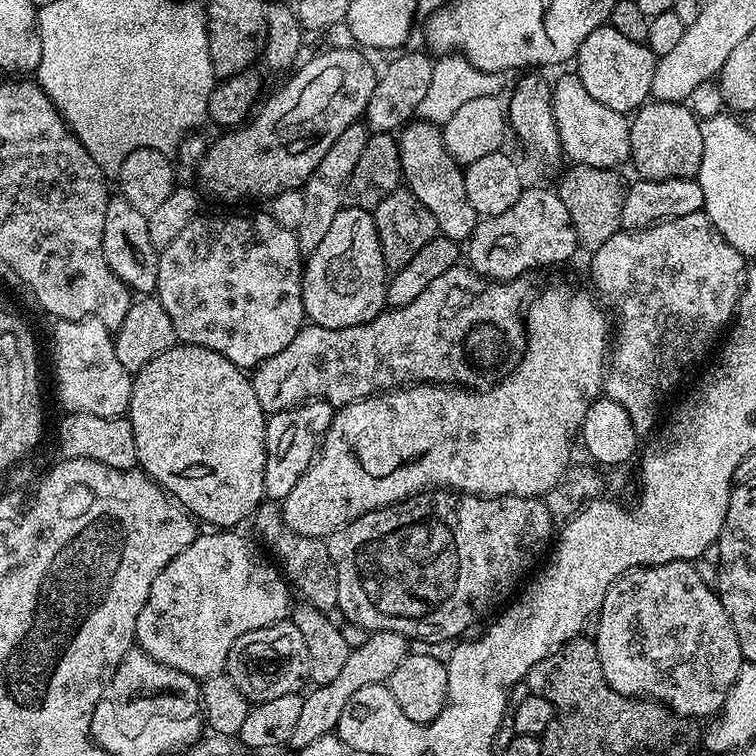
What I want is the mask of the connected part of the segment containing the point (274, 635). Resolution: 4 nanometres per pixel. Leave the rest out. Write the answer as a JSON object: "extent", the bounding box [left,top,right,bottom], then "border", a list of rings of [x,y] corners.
{"extent":[226,622,310,704],"border":[[[290,622],[271,624],[269,628],[250,630],[230,646],[226,674],[252,704],[261,704],[282,694],[297,694],[310,680],[310,654],[298,626]]]}

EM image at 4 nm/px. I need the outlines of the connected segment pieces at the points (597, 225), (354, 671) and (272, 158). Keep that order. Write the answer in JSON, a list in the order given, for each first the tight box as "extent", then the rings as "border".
[{"extent":[558,164,626,250],"border":[[[572,164],[569,172],[560,180],[558,191],[562,202],[566,202],[572,225],[576,231],[576,239],[588,250],[602,246],[614,234],[621,231],[622,202],[626,191],[625,181],[620,181],[620,172],[610,168],[595,168]]]},{"extent":[288,632,409,750],"border":[[[373,632],[365,635],[360,645],[353,647],[346,658],[346,666],[342,666],[338,678],[334,682],[313,687],[312,693],[307,693],[302,702],[302,711],[294,726],[294,734],[290,734],[288,744],[299,750],[310,746],[318,738],[336,732],[336,724],[342,718],[342,710],[346,710],[348,700],[358,694],[366,686],[384,684],[402,666],[409,653],[409,639],[397,632]]]},{"extent":[198,47,378,202],"border":[[[351,47],[332,48],[329,52],[318,53],[313,60],[305,59],[291,73],[293,76],[264,105],[259,105],[260,113],[258,108],[243,126],[233,127],[225,131],[228,132],[225,136],[218,137],[214,142],[212,140],[198,163],[199,187],[216,200],[244,200],[249,196],[252,200],[268,202],[273,196],[282,194],[282,190],[300,188],[305,184],[310,174],[314,174],[314,166],[322,162],[326,150],[334,146],[334,138],[338,138],[346,126],[357,123],[364,116],[370,94],[374,94],[378,68],[363,56],[365,53],[359,47]]]}]

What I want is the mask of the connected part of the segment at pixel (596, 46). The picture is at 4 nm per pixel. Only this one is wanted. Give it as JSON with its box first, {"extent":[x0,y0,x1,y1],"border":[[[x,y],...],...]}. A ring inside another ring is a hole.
{"extent":[574,26,657,114],"border":[[[605,26],[594,30],[594,34],[582,42],[574,57],[574,71],[582,78],[582,86],[586,86],[586,90],[602,102],[602,106],[632,114],[652,96],[657,59],[647,44],[630,42],[630,38],[618,34],[618,30]]]}

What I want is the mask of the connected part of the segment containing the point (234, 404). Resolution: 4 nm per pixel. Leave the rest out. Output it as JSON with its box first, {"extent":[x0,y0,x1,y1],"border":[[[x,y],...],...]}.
{"extent":[126,342,266,530],"border":[[[179,342],[166,354],[158,354],[158,358],[135,373],[126,419],[134,430],[137,465],[201,525],[208,524],[204,526],[216,530],[235,529],[265,499],[266,414],[258,406],[245,369],[234,366],[222,354]]]}

